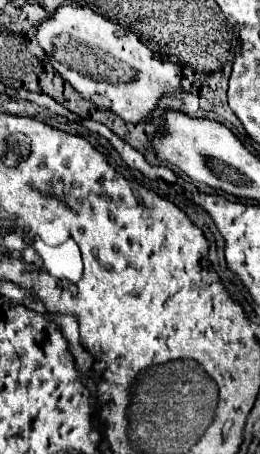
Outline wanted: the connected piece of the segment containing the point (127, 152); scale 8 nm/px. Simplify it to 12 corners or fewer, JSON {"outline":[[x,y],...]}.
{"outline":[[118,135],[108,139],[130,167],[152,179],[168,181],[170,169],[152,167],[140,151],[130,147]]}

